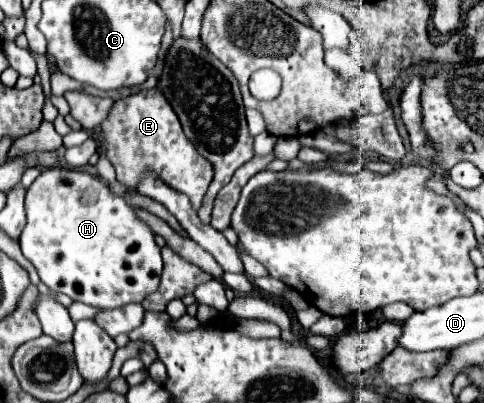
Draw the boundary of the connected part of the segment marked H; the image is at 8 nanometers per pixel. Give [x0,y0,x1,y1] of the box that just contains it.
[20,168,162,308]

